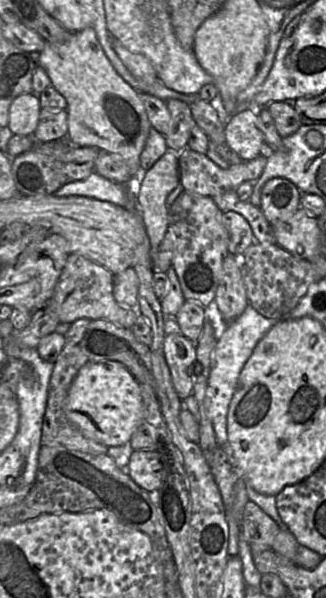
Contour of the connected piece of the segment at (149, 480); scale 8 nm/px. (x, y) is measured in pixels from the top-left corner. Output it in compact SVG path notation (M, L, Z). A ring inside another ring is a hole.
M134 450L129 456L127 473L147 492L158 490L163 482L163 465L156 450Z

